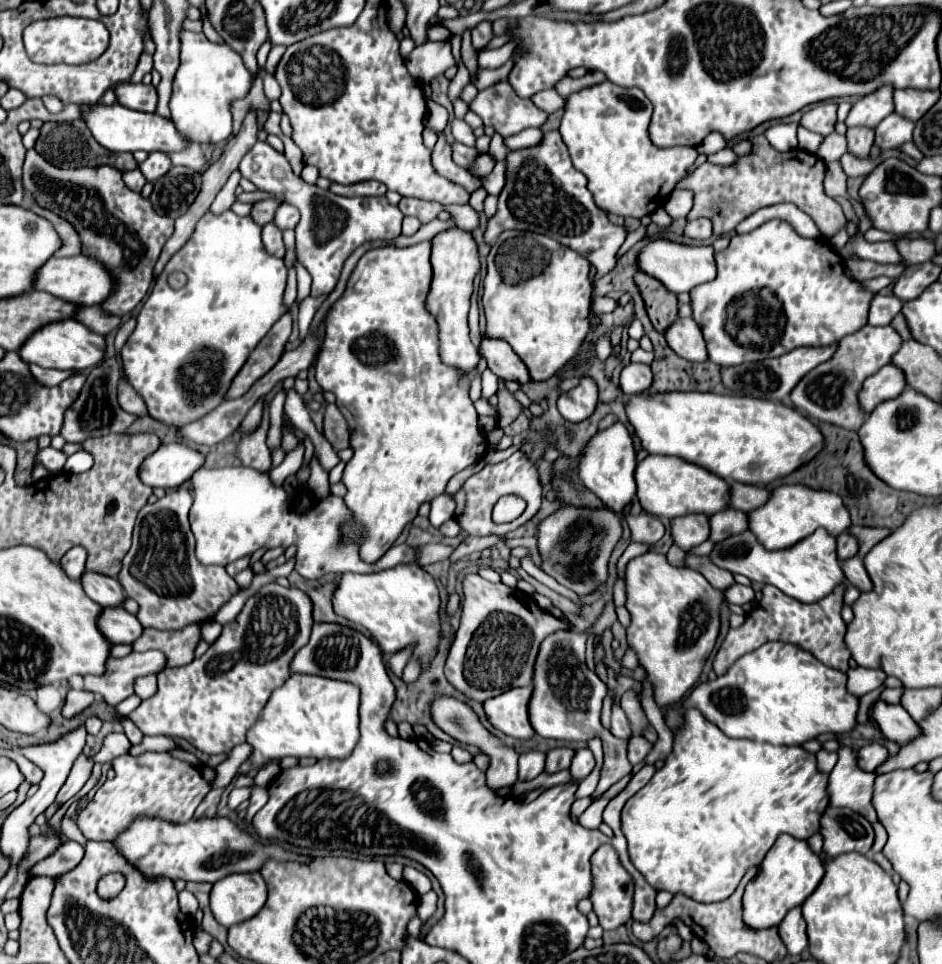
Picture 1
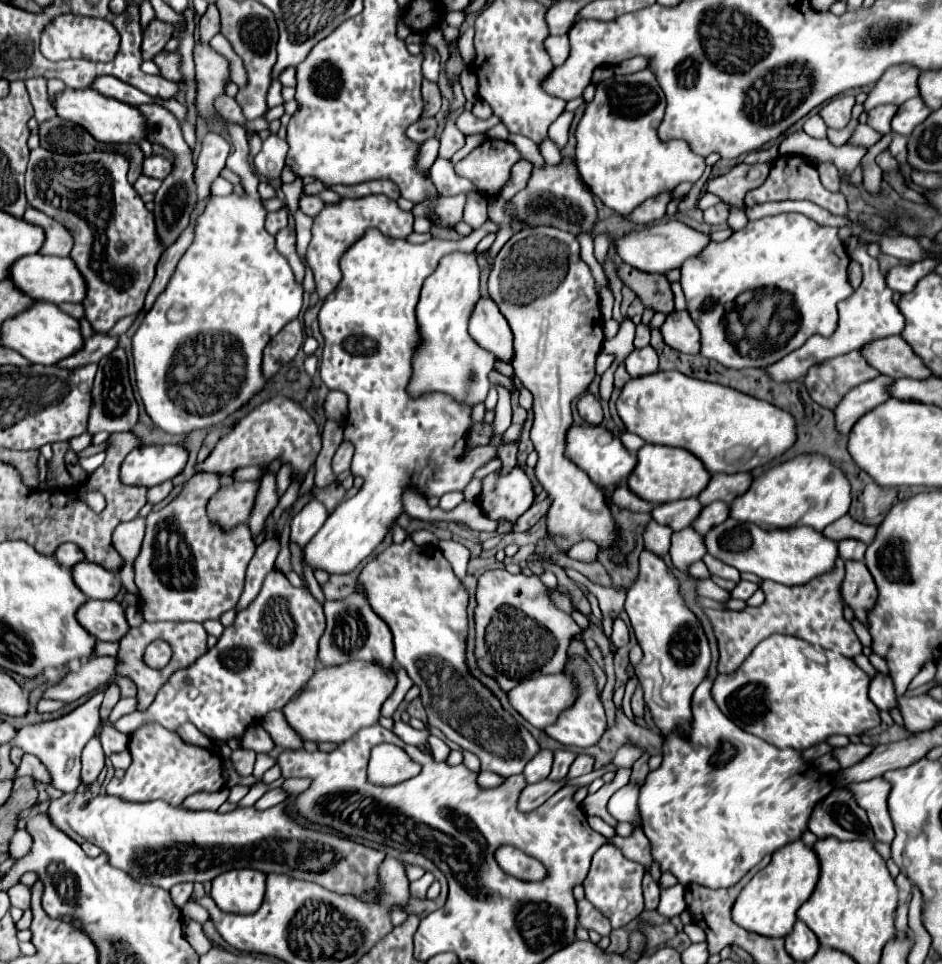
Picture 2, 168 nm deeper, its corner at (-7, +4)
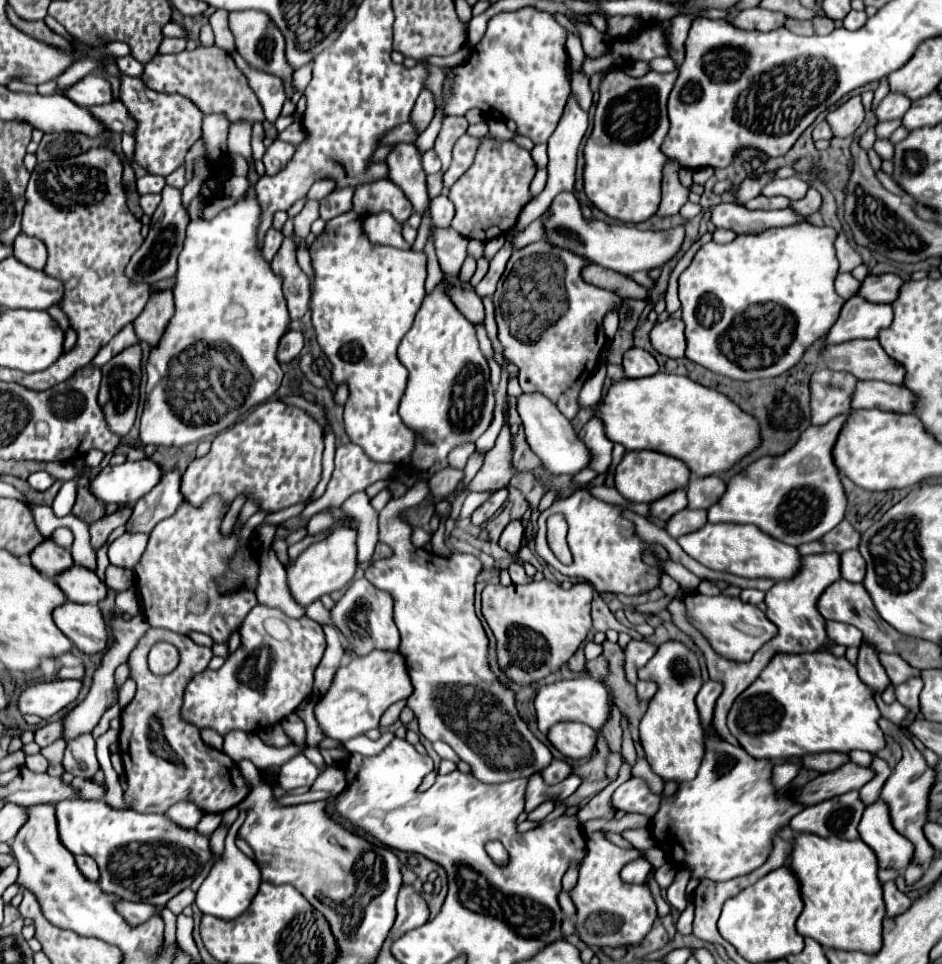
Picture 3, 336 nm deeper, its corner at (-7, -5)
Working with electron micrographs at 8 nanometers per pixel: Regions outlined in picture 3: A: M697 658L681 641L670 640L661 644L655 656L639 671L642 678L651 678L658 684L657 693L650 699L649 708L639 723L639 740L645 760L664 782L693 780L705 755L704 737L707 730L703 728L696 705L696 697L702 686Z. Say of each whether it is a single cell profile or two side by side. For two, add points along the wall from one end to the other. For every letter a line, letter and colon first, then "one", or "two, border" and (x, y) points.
A: one

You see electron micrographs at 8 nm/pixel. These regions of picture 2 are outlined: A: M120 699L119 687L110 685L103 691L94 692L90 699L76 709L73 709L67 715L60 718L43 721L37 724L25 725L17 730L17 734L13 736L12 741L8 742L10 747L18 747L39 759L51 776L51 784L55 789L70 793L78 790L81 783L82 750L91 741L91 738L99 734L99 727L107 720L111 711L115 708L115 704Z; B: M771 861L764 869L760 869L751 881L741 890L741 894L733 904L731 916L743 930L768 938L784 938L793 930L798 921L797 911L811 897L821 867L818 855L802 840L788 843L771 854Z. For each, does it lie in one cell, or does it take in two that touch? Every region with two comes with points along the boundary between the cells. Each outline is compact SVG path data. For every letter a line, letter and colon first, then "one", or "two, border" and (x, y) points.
A: two, border (103, 691), (103, 698), (98, 708), (99, 717), (103, 721)
B: one

